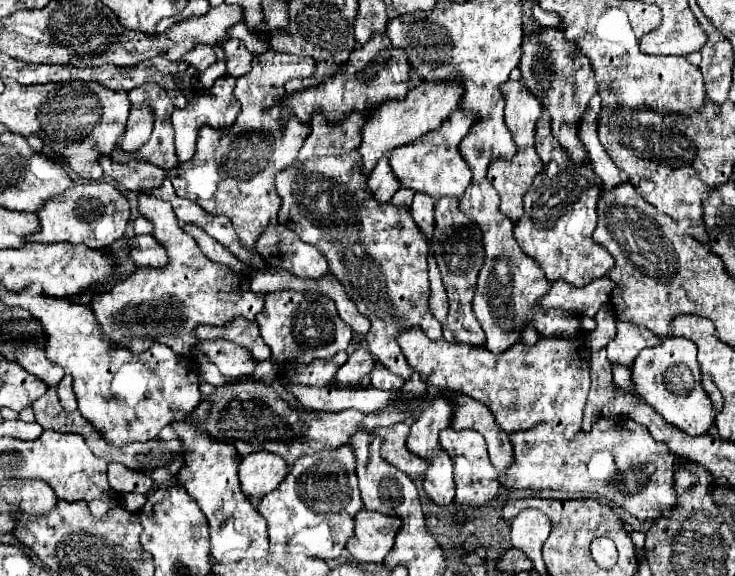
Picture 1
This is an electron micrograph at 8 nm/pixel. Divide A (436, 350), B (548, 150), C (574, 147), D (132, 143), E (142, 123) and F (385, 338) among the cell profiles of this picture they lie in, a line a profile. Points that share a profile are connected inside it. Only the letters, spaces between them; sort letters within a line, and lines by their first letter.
A
B
C
D E
F

